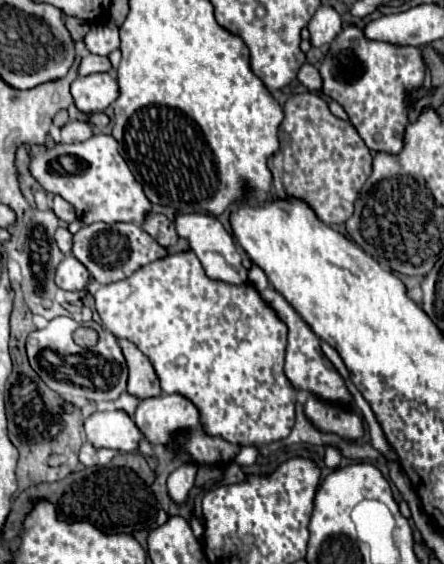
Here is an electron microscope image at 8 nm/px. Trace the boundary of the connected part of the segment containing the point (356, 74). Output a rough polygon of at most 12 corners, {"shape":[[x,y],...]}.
{"shape":[[344,28],[320,60],[322,92],[366,146],[404,148],[416,46]]}

